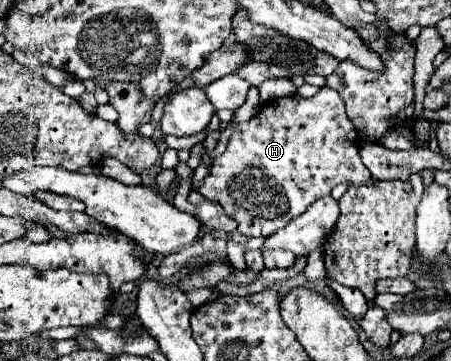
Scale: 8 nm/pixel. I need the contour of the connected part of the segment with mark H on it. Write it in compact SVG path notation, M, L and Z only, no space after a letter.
M325 86L311 98L299 94L267 102L257 116L239 122L227 150L213 160L201 194L223 206L245 236L269 236L313 202L331 194L337 184L369 184L369 168L359 156L361 138L347 120L341 96Z

